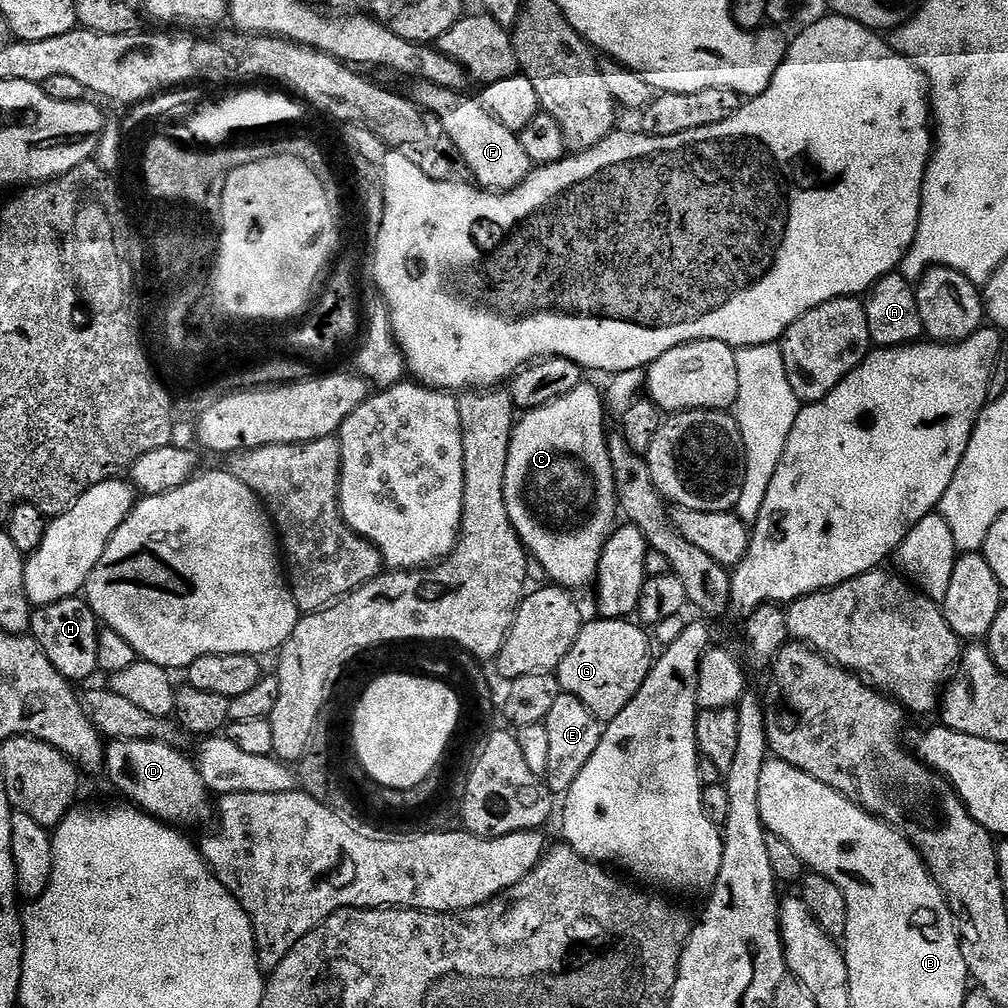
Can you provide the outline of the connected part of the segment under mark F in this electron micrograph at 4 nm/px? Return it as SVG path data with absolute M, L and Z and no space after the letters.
M423 82L417 85L414 93L417 105L429 117L437 116L440 119L443 135L451 140L455 155L464 159L465 166L472 171L471 179L481 189L489 192L511 192L528 177L534 166L522 150L519 135L502 126L502 122L491 116L479 99L472 97L471 100L468 94L451 92L442 86Z

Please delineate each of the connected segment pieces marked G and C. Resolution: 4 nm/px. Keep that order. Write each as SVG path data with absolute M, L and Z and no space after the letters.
M589 619L581 628L578 638L574 638L574 646L570 646L570 654L562 658L554 675L563 695L578 698L597 720L607 722L618 718L638 690L642 690L642 682L646 682L654 663L653 641L650 636L648 641L644 633L647 631L631 619L595 619Z
M591 382L580 384L570 394L558 398L541 408L530 408L523 413L524 416L515 421L510 438L510 448L506 454L506 470L504 474L504 497L506 498L506 514L510 518L512 528L516 531L516 537L519 538L524 546L524 551L528 553L533 561L540 563L540 568L549 576L553 585L577 590L593 583L598 570L598 562L602 554L602 546L607 542L608 535L618 520L618 505L616 503L616 487L614 486L612 463L608 453L608 436L604 432L604 416L606 417L606 400Z

